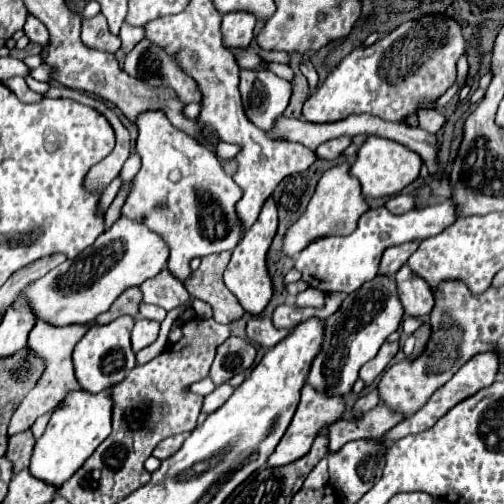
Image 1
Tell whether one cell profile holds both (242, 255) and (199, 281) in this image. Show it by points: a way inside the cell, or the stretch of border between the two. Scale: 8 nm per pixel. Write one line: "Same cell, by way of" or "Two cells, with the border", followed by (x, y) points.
Two cells, with the border (232, 251), (229, 264), (224, 272), (224, 282), (227, 289), (241, 303), (242, 310), (245, 313)

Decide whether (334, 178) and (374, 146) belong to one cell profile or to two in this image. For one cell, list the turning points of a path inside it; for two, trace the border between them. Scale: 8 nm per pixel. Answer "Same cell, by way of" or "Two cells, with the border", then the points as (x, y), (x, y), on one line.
Two cells, with the border (350, 164), (349, 175), (358, 179), (358, 182), (361, 184), (362, 194), (368, 200)

